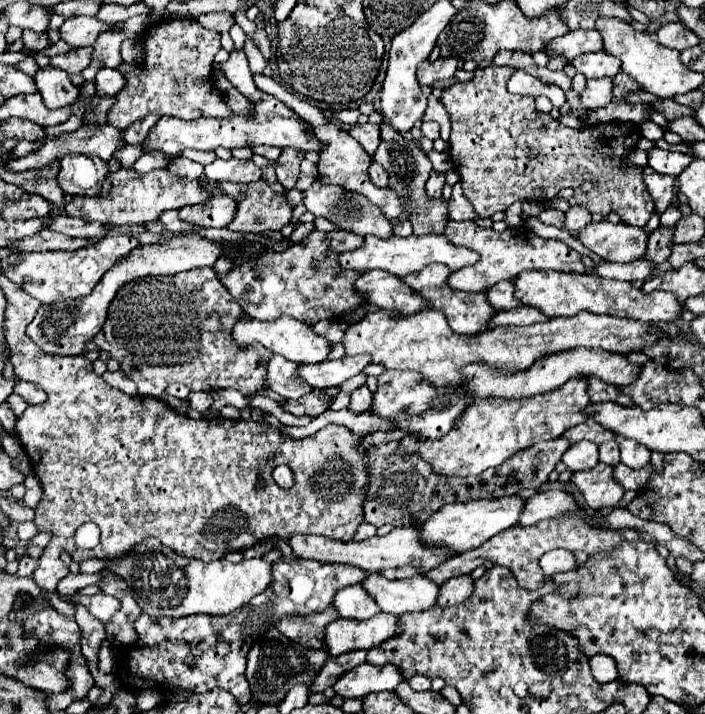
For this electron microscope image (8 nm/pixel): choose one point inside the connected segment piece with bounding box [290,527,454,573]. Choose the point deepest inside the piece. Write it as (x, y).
(403, 546)

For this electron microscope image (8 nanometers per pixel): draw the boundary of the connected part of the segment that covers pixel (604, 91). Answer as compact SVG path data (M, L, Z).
M588 79L586 89L580 93L580 99L586 109L598 109L610 103L612 99L612 79Z

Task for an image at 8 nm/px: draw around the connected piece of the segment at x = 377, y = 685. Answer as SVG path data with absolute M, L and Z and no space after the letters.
M362 663L334 683L334 691L342 697L364 697L378 691L394 691L404 681L396 665Z

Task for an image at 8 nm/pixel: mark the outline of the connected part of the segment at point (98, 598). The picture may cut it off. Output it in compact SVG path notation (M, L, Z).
M98 593L98 595L80 595L78 603L82 603L96 619L100 619L102 623L106 623L120 607L120 601L116 597L110 597L106 593Z

